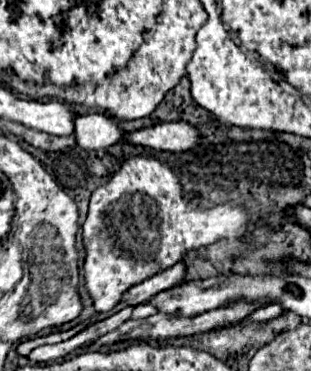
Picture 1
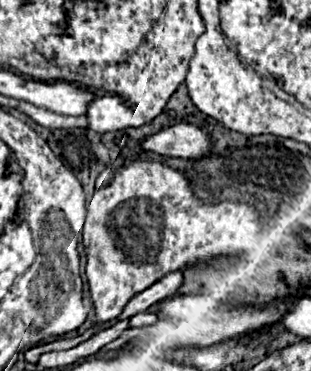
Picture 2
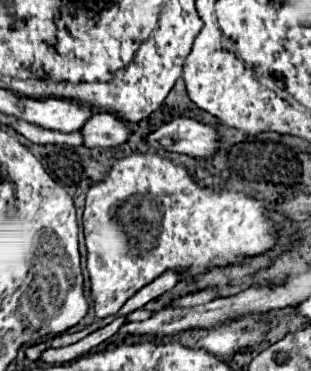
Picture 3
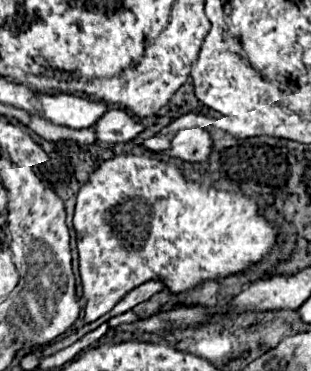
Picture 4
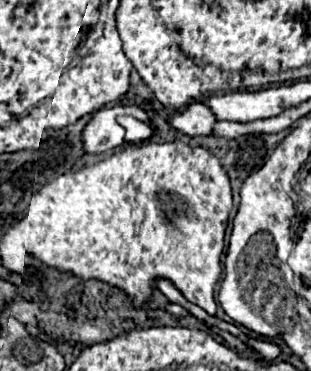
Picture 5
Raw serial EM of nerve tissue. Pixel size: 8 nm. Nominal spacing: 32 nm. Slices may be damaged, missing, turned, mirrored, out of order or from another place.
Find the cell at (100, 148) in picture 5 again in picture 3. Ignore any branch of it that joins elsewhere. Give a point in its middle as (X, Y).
(189, 137)

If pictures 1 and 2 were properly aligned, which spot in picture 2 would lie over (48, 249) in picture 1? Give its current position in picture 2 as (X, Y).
(57, 231)

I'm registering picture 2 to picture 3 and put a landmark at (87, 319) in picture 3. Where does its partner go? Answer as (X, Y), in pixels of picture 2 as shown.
(88, 324)

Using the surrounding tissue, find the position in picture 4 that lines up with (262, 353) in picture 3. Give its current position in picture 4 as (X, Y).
(255, 359)

